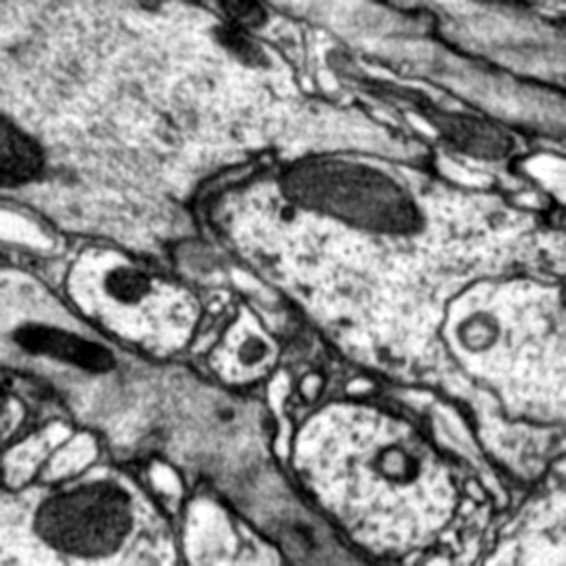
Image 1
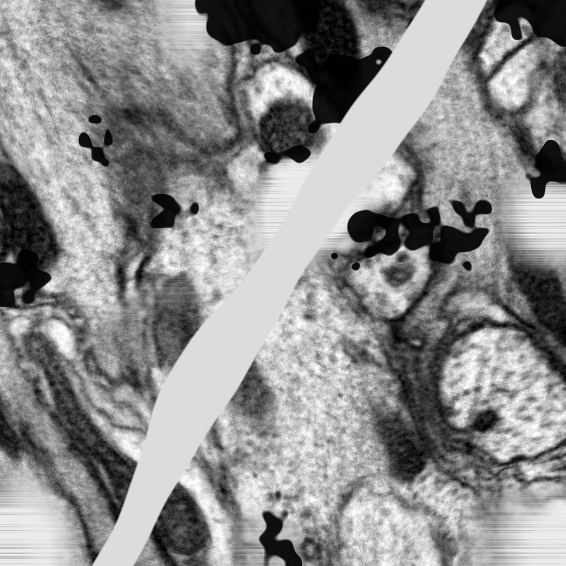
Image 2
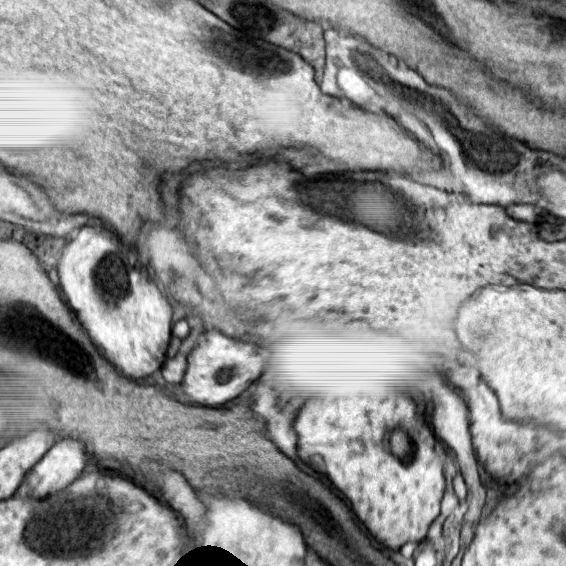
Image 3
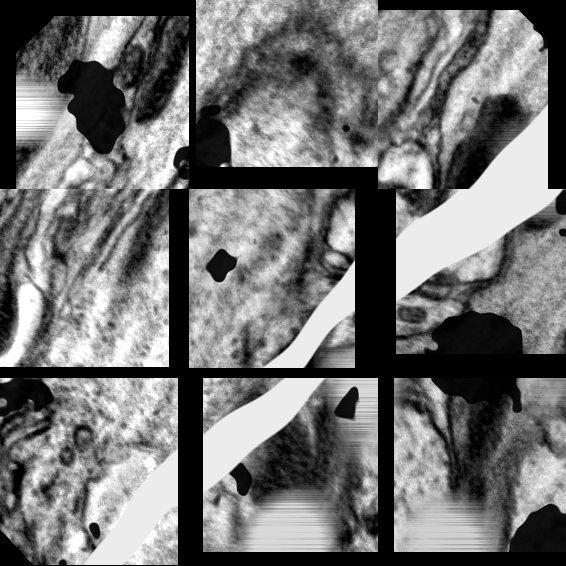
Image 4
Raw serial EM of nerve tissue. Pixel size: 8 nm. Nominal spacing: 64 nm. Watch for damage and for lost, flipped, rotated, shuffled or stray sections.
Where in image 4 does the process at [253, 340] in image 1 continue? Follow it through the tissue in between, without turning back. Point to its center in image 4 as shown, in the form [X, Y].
[403, 312]

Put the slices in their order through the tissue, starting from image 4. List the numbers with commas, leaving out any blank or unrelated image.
4, 2, 3, 1

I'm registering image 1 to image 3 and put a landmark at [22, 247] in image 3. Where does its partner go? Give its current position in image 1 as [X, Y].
[20, 270]

